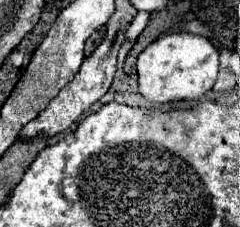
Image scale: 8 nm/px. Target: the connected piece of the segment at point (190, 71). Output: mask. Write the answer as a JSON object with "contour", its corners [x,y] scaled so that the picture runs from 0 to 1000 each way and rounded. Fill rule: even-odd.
{"contour":[[[725,141],[667,159],[575,247],[575,379],[583,414],[642,458],[692,458],[725,441],[808,441],[850,423],[900,361],[908,326],[908,220],[850,159]]]}

